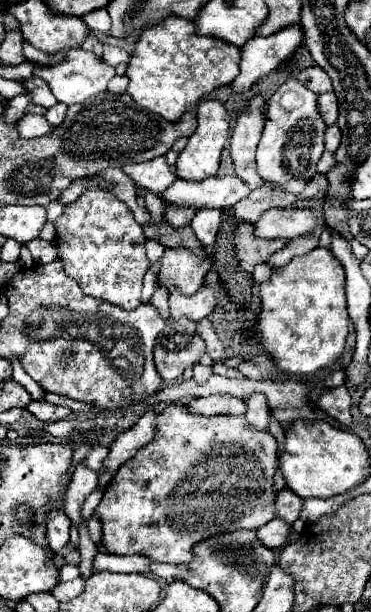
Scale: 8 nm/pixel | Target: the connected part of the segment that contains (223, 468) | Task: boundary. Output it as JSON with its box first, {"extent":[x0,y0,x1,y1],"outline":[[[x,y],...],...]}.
{"extent":[94,405,278,563],"outline":[[[170,405],[162,413],[158,413],[158,429],[154,439],[142,447],[132,459],[122,465],[108,487],[104,489],[104,497],[100,505],[94,511],[94,517],[102,525],[102,545],[106,547],[108,553],[114,555],[146,555],[152,561],[162,561],[162,563],[188,563],[192,561],[192,547],[208,539],[216,533],[226,533],[226,531],[236,531],[236,529],[258,529],[272,521],[276,517],[272,499],[276,499],[278,489],[274,487],[274,471],[276,471],[276,457],[278,457],[278,443],[268,431],[260,431],[254,425],[250,425],[244,417],[226,417],[226,415],[214,415],[214,417],[204,417],[204,415],[192,415],[184,405]]]}

